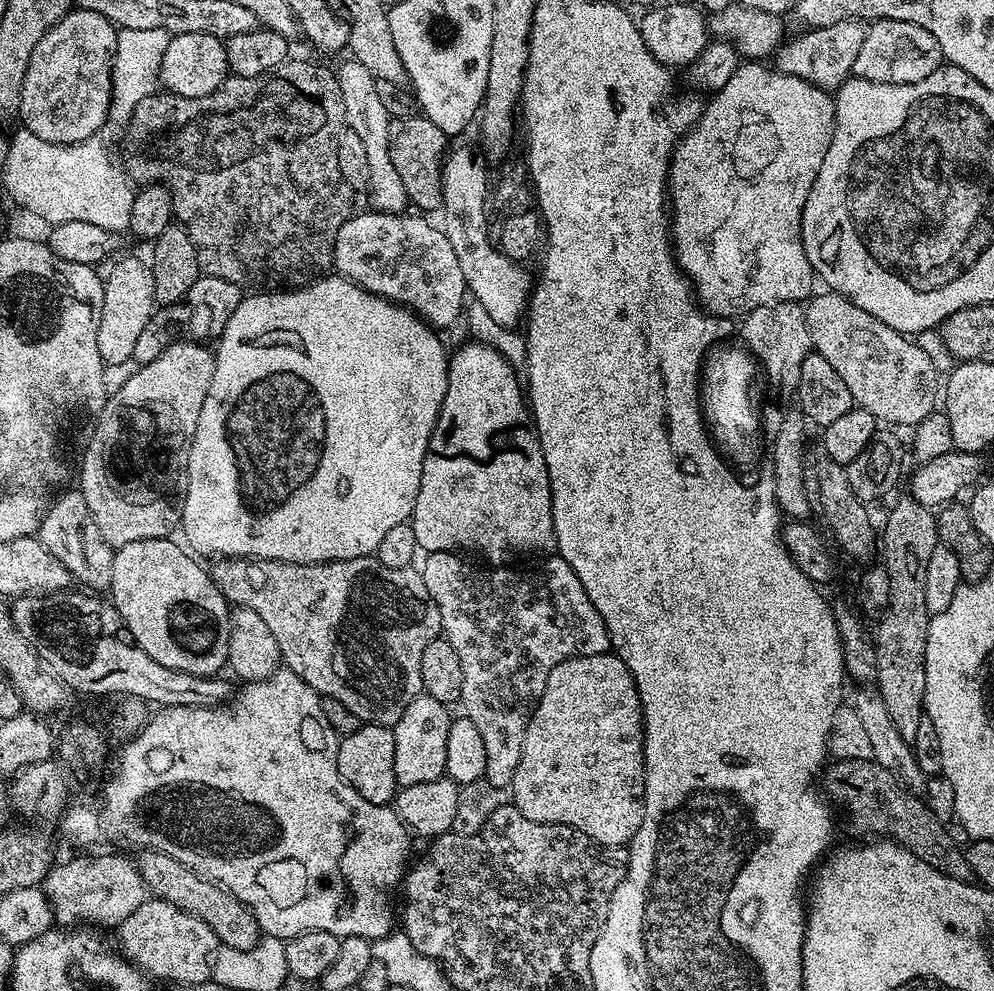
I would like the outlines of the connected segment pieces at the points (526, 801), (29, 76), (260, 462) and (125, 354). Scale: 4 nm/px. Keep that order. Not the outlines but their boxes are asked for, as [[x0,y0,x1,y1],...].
[[510,652,644,850],[18,6,118,144],[180,274,450,564],[98,256,156,367]]

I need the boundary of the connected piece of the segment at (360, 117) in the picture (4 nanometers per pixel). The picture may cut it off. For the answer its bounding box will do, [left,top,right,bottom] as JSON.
[335,58,410,213]

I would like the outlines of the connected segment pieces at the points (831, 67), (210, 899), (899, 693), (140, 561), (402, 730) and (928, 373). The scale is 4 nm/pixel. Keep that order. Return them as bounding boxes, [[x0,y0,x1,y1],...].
[[774,18,868,90],[138,850,262,954],[874,494,937,742],[110,538,232,678],[392,695,450,788],[804,290,938,426]]

